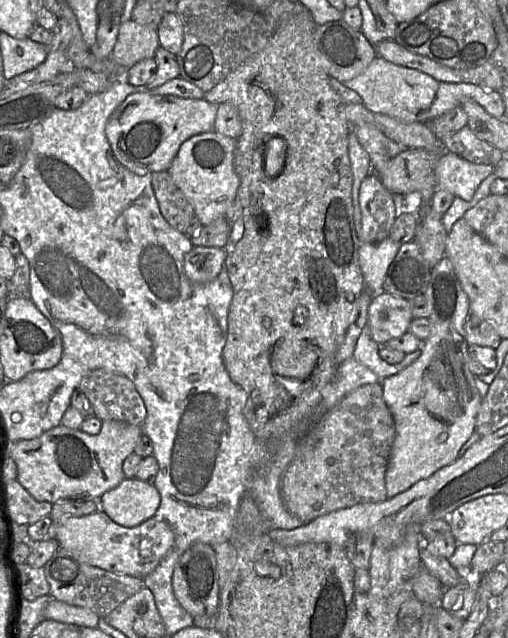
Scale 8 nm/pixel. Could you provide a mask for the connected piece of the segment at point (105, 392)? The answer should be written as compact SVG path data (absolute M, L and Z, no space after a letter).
M95 369L80 381L77 390L89 400L93 415L100 420L115 420L142 426L147 414L142 397L135 384L125 375L107 369Z

